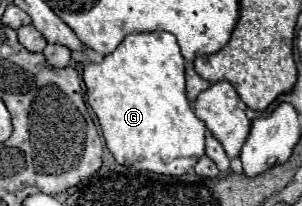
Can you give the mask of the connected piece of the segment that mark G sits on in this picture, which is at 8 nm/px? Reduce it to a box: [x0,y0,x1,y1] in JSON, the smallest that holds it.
[82,32,206,176]

